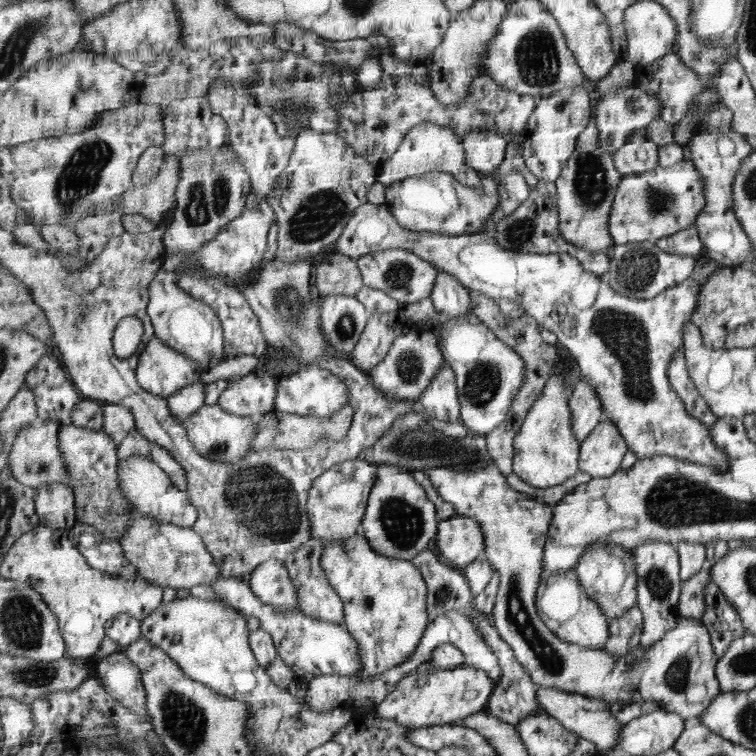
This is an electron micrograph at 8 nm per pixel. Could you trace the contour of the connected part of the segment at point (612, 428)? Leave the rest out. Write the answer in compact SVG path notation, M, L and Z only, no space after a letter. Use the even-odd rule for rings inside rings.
M603 420L582 442L580 470L587 472L593 479L613 476L621 470L627 450L627 440L617 424Z

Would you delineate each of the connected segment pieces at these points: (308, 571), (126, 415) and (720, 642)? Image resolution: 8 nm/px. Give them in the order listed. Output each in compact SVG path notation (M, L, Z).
M312 536L306 544L301 545L291 556L287 557L285 564L290 572L291 580L294 582L299 596L299 607L307 616L318 618L331 623L344 624L345 602L341 595L335 591L331 585L330 578L327 577L326 570L323 569L322 558L326 546L323 540Z
M106 401L103 402L103 411L105 411L104 431L111 436L118 449L127 435L136 428L136 418L130 408Z
M713 581L705 587L705 602L707 609L701 621L711 633L716 654L722 658L730 644L747 634L747 630L737 608Z

